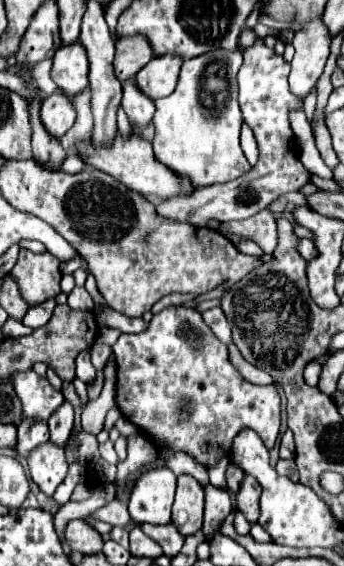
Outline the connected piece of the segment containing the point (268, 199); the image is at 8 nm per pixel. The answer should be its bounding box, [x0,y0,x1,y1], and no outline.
[156,39,308,227]

